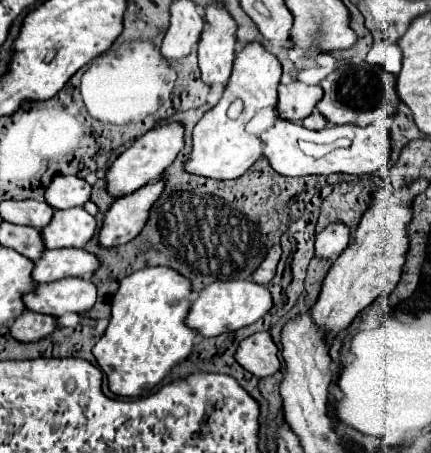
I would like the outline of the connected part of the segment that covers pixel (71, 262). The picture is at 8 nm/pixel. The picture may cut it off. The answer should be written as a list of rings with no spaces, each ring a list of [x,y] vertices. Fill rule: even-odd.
[[[52,249],[34,263],[32,277],[36,283],[52,283],[64,277],[90,277],[98,261],[84,249]]]

